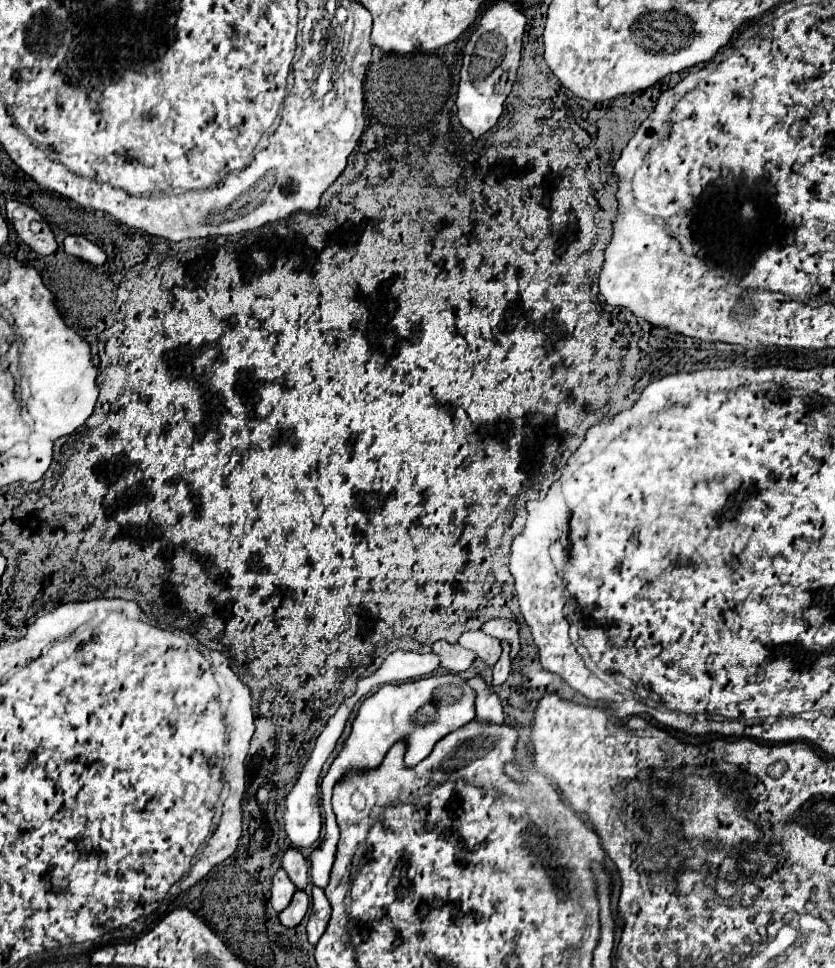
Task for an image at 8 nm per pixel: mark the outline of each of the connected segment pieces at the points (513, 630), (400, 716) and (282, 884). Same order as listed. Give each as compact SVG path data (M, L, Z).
M496 618L496 620L490 620L482 626L482 630L494 638L500 638L500 640L508 640L510 646L512 646L512 652L510 656L514 658L518 652L520 652L520 640L518 640L518 624L514 620L508 620L508 618Z
M434 674L426 678L418 678L414 682L406 682L402 686L382 686L374 696L366 698L358 710L358 716L352 724L352 734L346 740L342 752L332 762L328 774L322 780L322 806L324 806L324 838L310 854L310 878L312 884L318 888L326 888L330 870L334 864L334 852L338 842L338 824L336 816L330 806L332 790L334 786L350 772L366 772L380 766L386 752L392 748L396 740L408 740L406 750L406 766L416 766L422 762L438 740L442 740L446 734L466 726L476 718L474 708L476 692L466 684L464 678L458 674Z
M280 868L274 876L274 882L272 882L272 898L270 898L270 904L274 908L276 914L280 914L290 902L292 902L292 896L294 896L296 888L292 888L292 882L288 882L288 876L286 872Z

